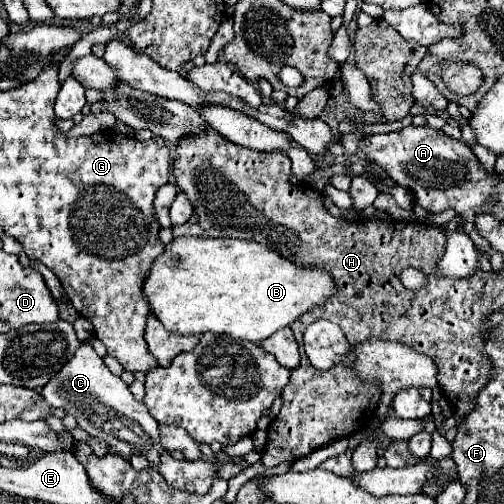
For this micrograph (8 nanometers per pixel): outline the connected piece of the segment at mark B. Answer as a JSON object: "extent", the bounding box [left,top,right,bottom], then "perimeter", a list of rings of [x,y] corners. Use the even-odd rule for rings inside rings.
{"extent":[142,237,336,343],"perimeter":[[[176,237],[154,261],[150,273],[144,279],[142,293],[150,307],[150,313],[154,313],[154,317],[172,333],[202,335],[206,331],[212,331],[260,343],[274,331],[288,327],[308,309],[330,299],[336,293],[336,283],[328,273],[324,273],[324,269],[304,269],[302,265],[284,259],[276,251],[256,241]]]}

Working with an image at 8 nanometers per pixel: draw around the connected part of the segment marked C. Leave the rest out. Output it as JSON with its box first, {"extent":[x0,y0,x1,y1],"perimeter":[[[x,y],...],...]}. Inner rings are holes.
{"extent":[42,341,164,465],"perimeter":[[[86,341],[76,349],[72,361],[68,361],[60,373],[42,387],[42,397],[50,407],[60,407],[64,413],[74,415],[84,431],[108,441],[110,449],[126,459],[132,453],[142,453],[152,465],[156,465],[160,453],[164,453],[164,447],[160,447],[158,421],[148,413],[144,403],[132,397],[128,385],[110,373],[104,359]]]}

